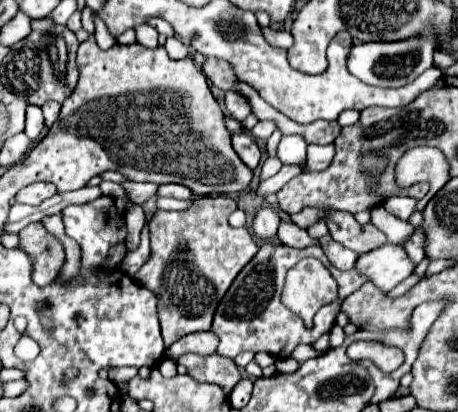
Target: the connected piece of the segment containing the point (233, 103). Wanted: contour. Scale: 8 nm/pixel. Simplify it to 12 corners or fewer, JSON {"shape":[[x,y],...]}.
{"shape":[[226,91],[226,109],[238,121],[250,115],[238,91]]}

